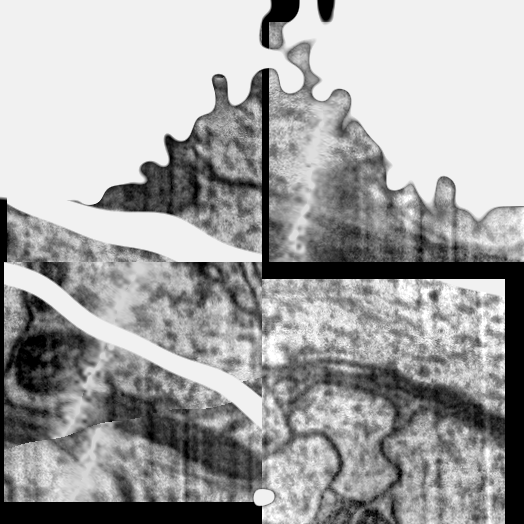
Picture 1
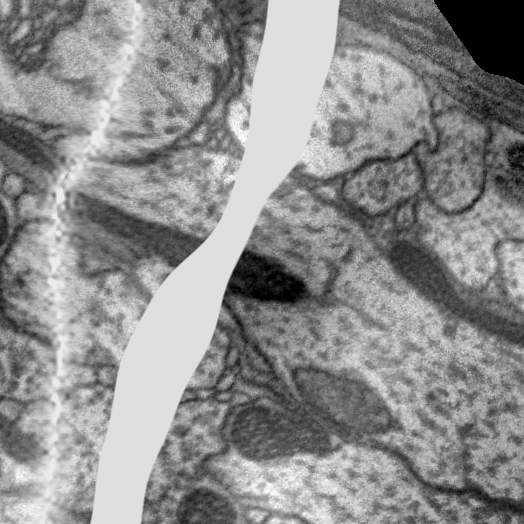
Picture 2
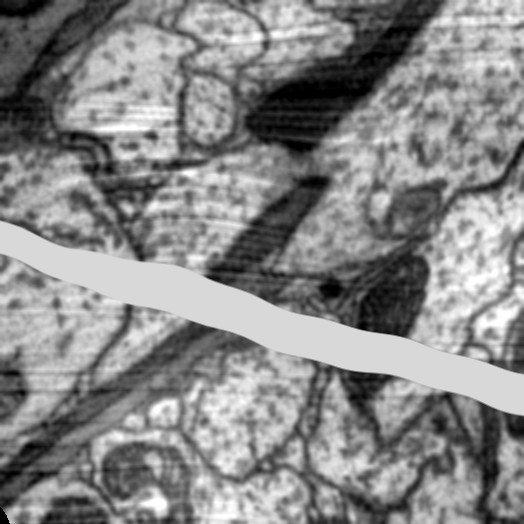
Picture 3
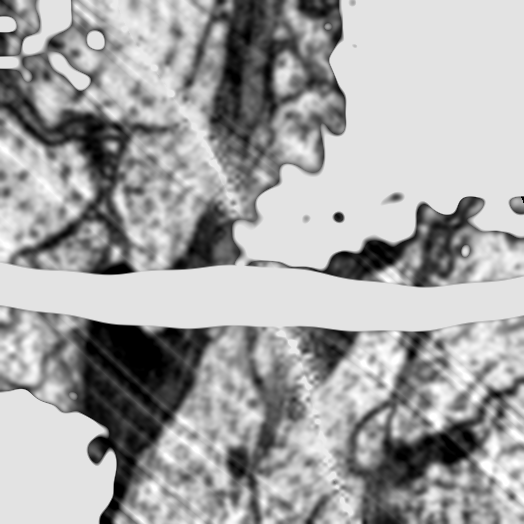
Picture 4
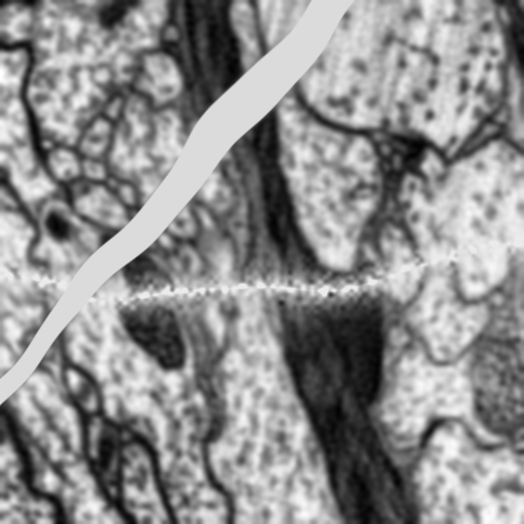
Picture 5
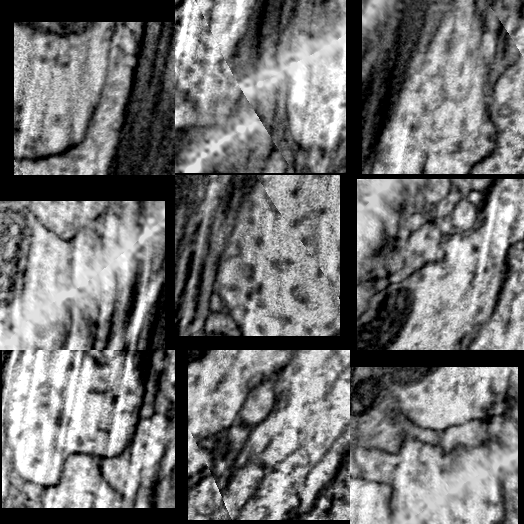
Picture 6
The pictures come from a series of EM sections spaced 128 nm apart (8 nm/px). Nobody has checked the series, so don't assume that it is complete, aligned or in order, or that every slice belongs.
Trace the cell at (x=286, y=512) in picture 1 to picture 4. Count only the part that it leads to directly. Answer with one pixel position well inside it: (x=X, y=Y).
(x=17, y=352)

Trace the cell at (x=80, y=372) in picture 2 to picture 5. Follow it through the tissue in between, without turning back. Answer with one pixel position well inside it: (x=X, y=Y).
(x=93, y=143)

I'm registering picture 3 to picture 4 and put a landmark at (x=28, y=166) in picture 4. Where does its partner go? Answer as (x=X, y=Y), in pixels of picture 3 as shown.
(x=120, y=108)

